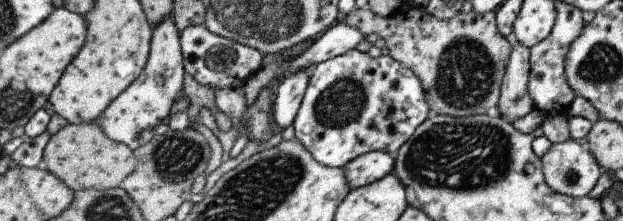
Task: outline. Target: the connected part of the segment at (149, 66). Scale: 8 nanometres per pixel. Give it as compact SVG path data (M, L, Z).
M170 16L159 20L151 28L148 56L141 73L107 105L96 121L109 139L125 144L131 152L153 137L155 126L168 117L174 99L182 95L182 79L185 73L178 29Z

